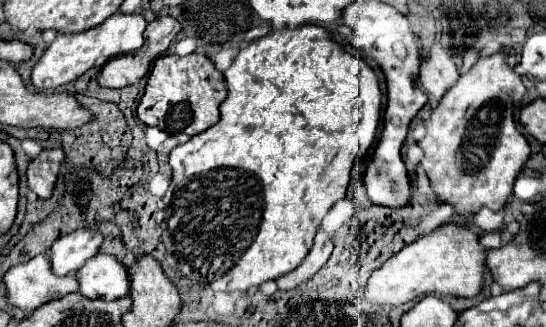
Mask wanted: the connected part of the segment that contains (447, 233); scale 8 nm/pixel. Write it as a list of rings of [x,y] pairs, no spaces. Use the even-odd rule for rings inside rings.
[[[442,225],[436,231],[418,237],[402,251],[392,255],[366,283],[366,299],[378,305],[402,305],[422,295],[456,295],[476,297],[482,289],[486,271],[486,249],[480,245],[480,235],[468,225]]]

